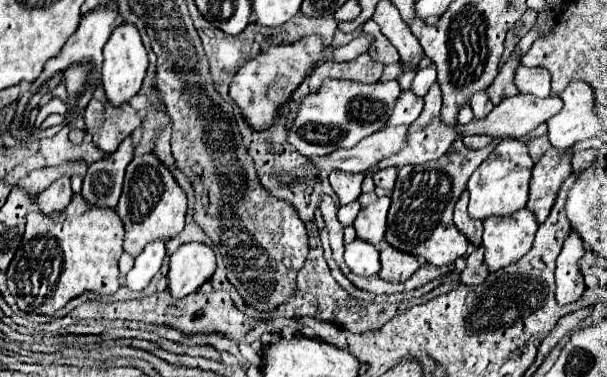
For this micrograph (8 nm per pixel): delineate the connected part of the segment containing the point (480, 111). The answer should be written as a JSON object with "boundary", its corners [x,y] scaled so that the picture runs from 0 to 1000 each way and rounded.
{"boundary":[[[784,244],[778,260],[774,260],[774,286],[781,297],[784,313],[797,313],[804,308],[804,297],[814,286],[814,276],[804,265],[801,244]]]}

